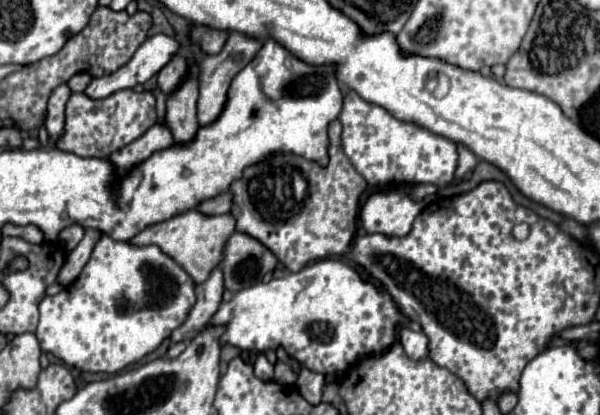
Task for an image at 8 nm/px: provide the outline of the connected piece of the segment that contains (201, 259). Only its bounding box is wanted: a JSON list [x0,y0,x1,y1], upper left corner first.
[128,210,236,284]

